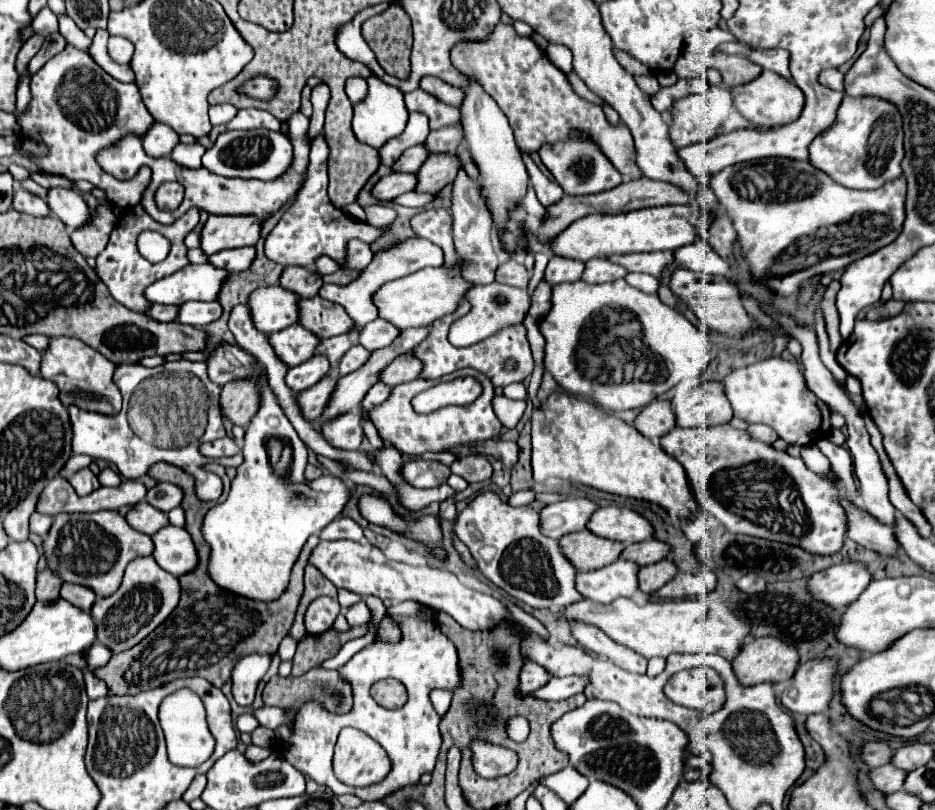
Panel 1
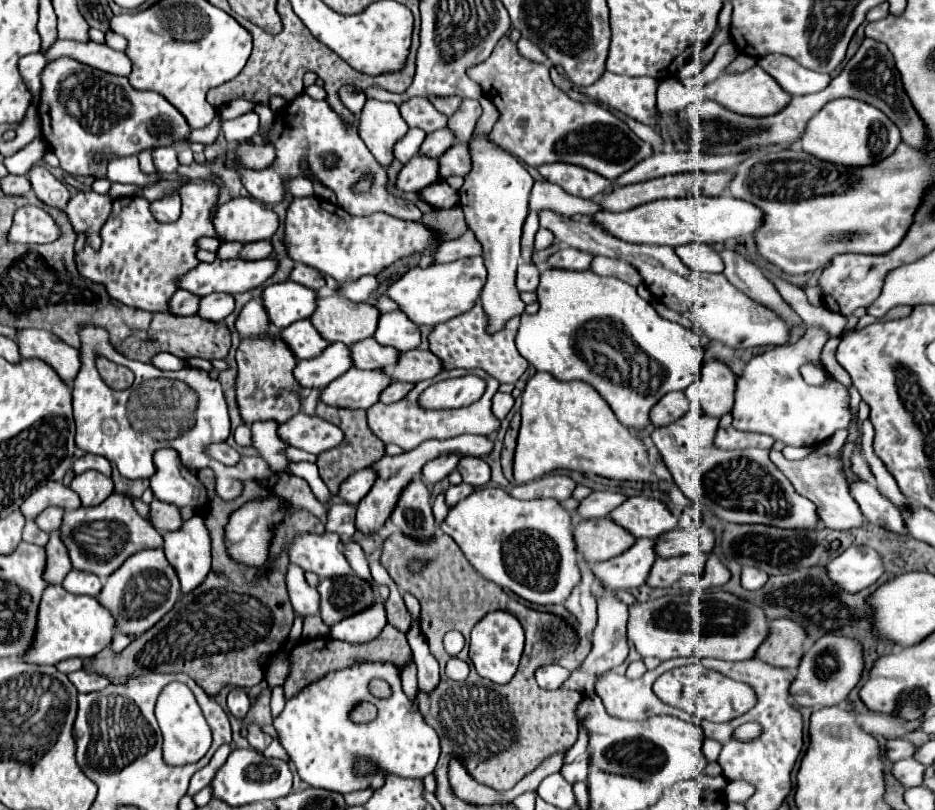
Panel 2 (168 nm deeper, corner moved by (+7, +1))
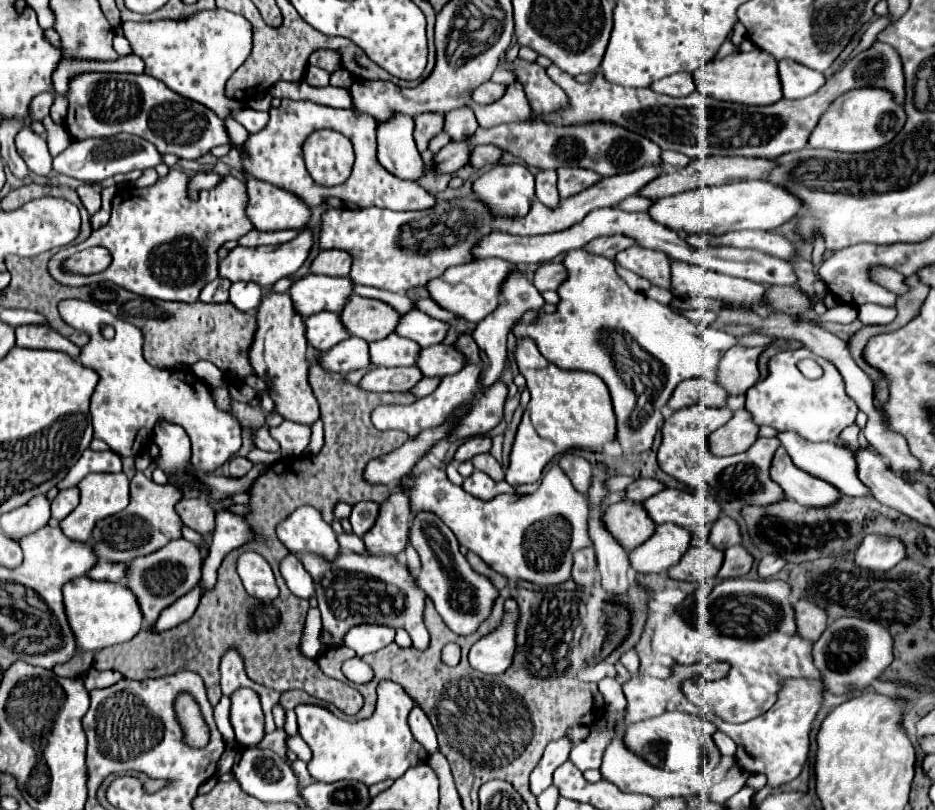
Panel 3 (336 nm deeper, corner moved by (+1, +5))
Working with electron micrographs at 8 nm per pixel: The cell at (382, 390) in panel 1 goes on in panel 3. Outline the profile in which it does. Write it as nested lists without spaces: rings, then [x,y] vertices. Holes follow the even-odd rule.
[[[424,377],[414,389],[412,389],[412,393],[416,395],[416,397],[426,397],[426,395],[430,395],[438,385],[440,385],[440,377]]]

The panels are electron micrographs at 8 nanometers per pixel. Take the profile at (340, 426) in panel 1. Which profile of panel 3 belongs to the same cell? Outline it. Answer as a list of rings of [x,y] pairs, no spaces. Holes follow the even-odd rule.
[[[284,421],[278,427],[268,429],[272,439],[280,443],[280,455],[282,457],[300,457],[308,443],[310,443],[310,427],[300,425],[294,421]]]

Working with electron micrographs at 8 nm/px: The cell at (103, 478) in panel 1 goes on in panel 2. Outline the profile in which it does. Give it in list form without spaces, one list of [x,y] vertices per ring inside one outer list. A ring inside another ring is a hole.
[[[86,453],[84,457],[80,457],[76,463],[74,463],[74,473],[82,473],[82,471],[88,471],[88,469],[94,469],[94,471],[100,471],[102,475],[110,477],[112,473],[112,467],[110,467],[110,461],[108,459],[102,459],[100,455],[90,455]]]

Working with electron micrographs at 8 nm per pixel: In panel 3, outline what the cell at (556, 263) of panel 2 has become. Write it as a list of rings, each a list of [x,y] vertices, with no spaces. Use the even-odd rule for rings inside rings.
[[[608,235],[608,237],[598,237],[592,243],[588,243],[588,247],[584,247],[586,251],[592,251],[594,255],[602,255],[608,259],[614,259],[614,255],[618,251],[624,251],[628,247],[634,245],[632,237],[626,235]]]

